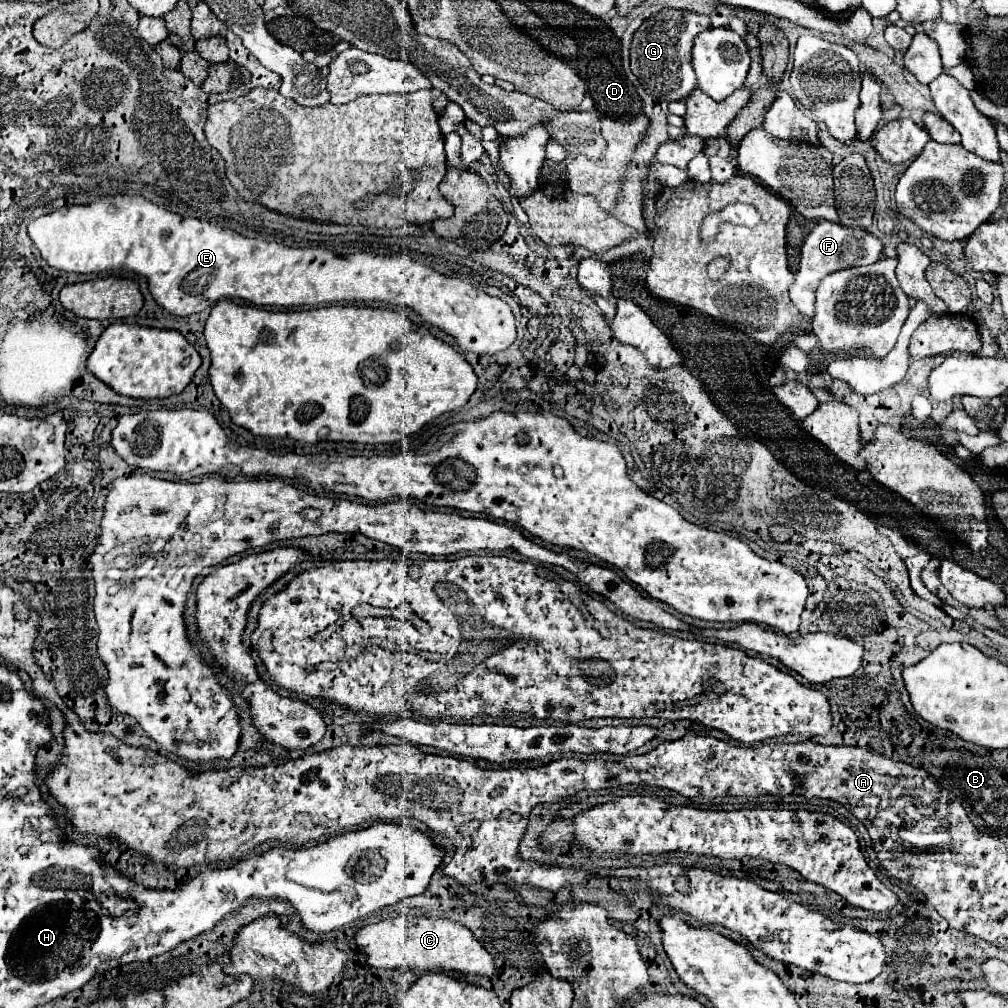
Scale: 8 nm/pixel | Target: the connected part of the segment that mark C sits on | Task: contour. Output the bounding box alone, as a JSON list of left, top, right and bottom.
[355,916,495,976]

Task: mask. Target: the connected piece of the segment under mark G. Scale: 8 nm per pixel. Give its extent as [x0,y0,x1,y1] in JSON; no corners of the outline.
[631,10,711,102]

